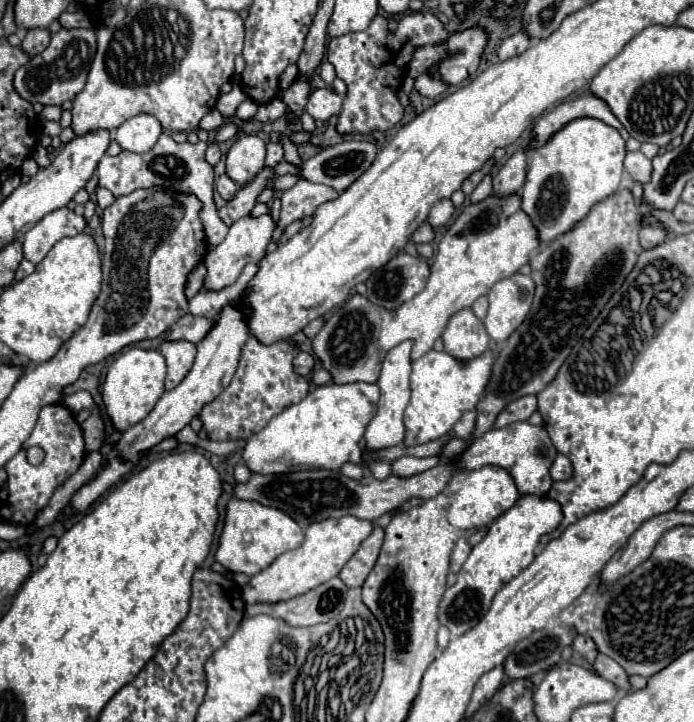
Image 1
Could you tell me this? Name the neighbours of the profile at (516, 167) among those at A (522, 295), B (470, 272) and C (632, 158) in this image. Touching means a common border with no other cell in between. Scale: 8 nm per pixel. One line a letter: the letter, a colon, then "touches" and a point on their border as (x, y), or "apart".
A: apart
B: touches (505, 196)
C: apart

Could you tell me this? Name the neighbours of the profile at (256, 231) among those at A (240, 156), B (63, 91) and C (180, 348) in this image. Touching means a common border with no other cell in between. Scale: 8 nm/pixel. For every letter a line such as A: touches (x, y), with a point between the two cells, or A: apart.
A: apart
B: apart
C: apart

